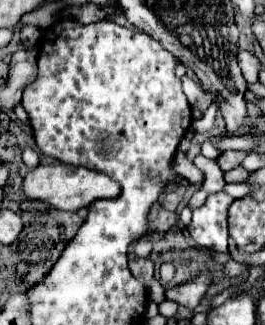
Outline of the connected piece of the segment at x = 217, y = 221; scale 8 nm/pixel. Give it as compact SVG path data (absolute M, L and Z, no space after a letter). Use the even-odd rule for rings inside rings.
M225 191L211 193L207 201L193 211L193 219L187 227L191 239L205 249L215 249L221 253L228 252L228 209L235 197Z

